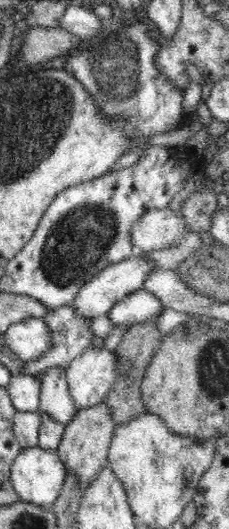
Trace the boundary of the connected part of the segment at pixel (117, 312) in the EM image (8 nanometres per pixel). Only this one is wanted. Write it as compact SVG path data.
M142 288L118 301L108 316L113 325L132 326L156 317L164 308L162 302L152 292Z

